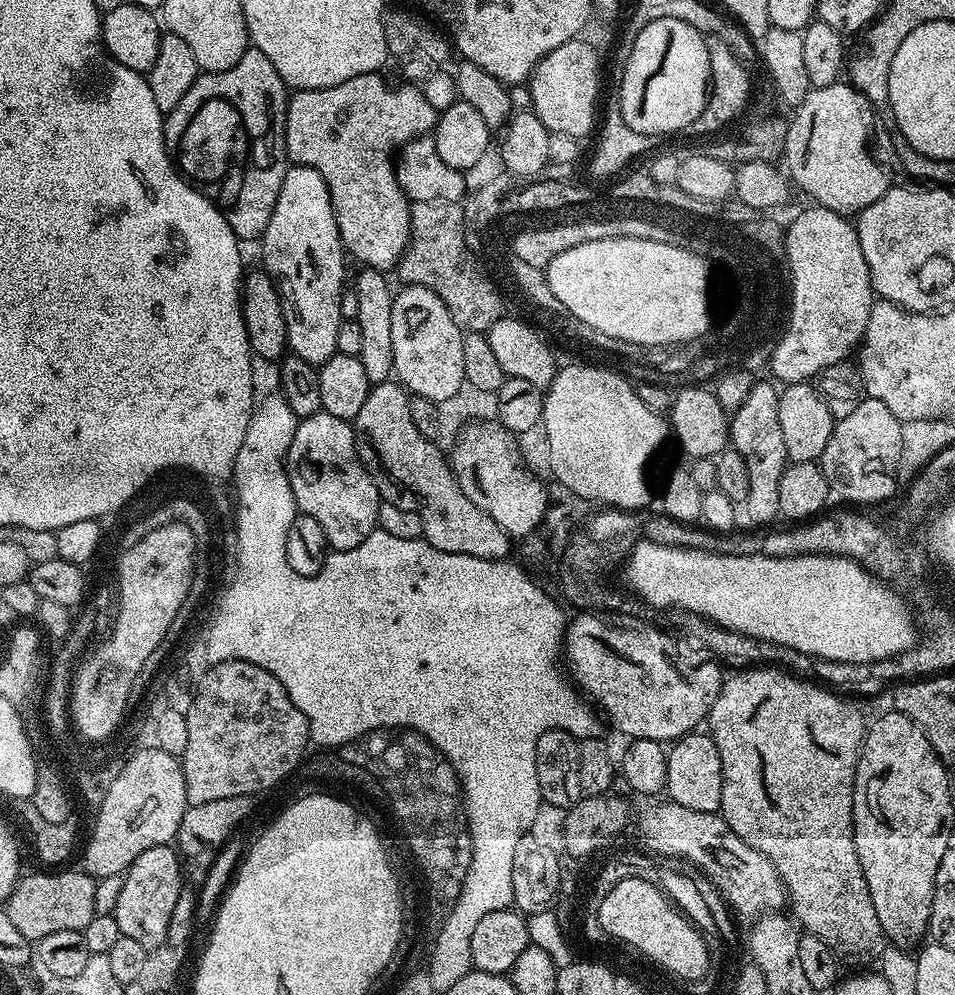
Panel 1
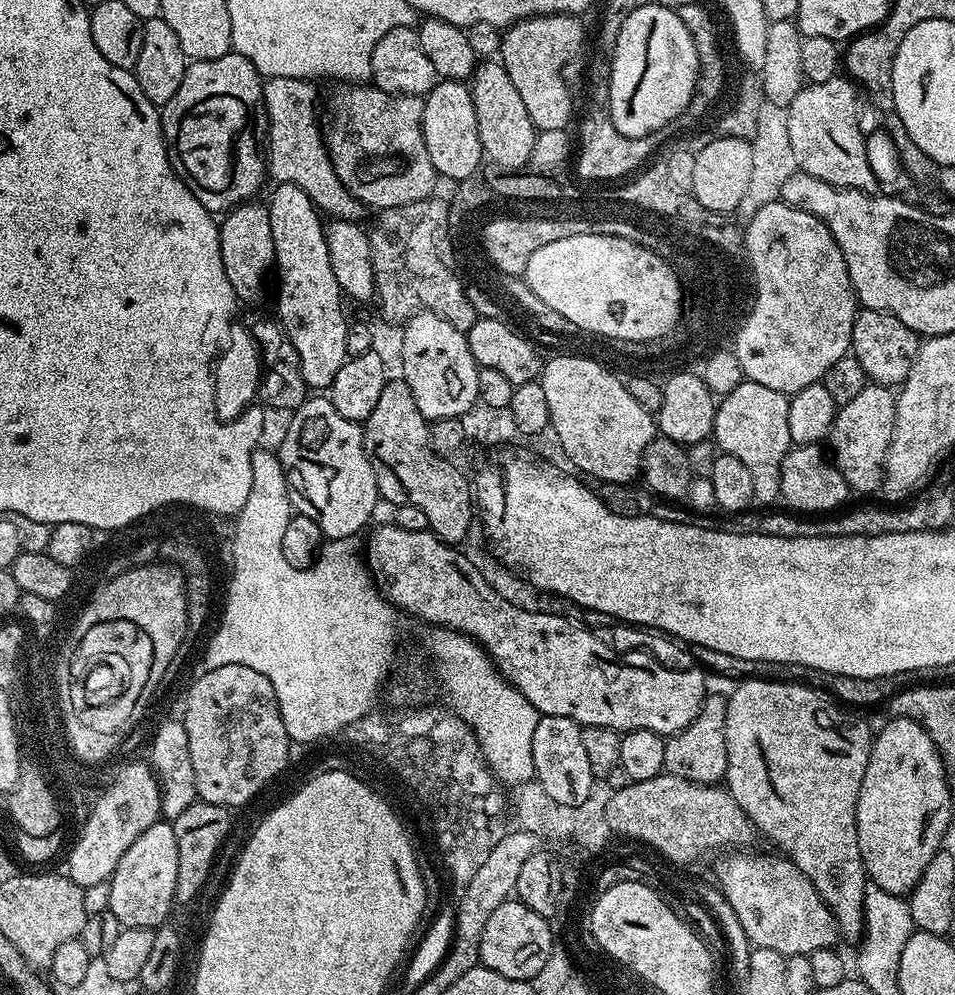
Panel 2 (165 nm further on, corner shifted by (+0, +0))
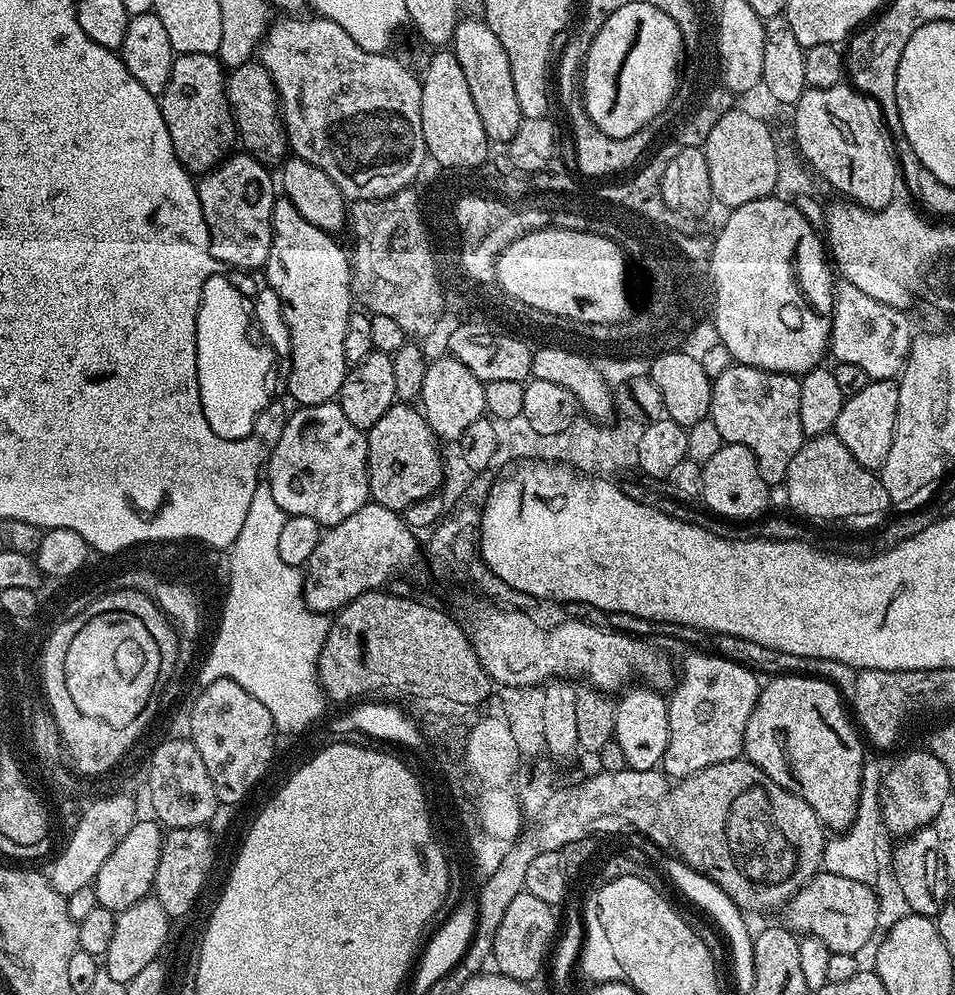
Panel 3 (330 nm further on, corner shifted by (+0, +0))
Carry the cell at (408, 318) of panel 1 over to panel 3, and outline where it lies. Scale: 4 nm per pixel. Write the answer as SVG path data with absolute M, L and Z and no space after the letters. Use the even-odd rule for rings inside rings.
M444 354L441 360L433 359L426 370L426 378L422 381L422 394L418 401L432 432L441 441L459 441L460 436L470 426L470 422L481 419L484 410L484 385L474 378L462 362L458 362L451 354Z

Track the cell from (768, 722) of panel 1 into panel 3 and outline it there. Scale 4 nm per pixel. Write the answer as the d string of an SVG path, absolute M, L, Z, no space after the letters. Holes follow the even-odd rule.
M774 676L761 687L754 714L746 724L743 755L754 766L760 767L778 786L809 803L825 829L840 834L854 822L854 814L858 814L866 763L864 746L865 741L833 684L816 680L813 676Z

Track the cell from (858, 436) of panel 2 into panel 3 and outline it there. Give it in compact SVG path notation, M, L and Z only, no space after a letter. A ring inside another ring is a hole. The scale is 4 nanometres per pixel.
M895 379L871 381L866 390L858 390L858 394L847 397L842 414L838 414L834 434L863 468L879 470L886 462L886 454L890 454L890 442L894 442L894 426L898 418L899 389Z

